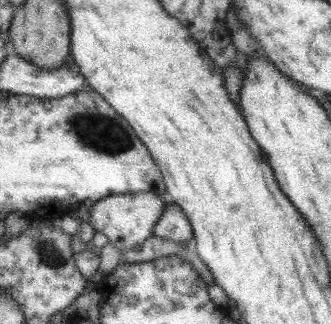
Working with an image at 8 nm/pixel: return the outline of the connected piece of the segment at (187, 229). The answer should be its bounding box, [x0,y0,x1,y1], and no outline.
[152,199,193,242]

